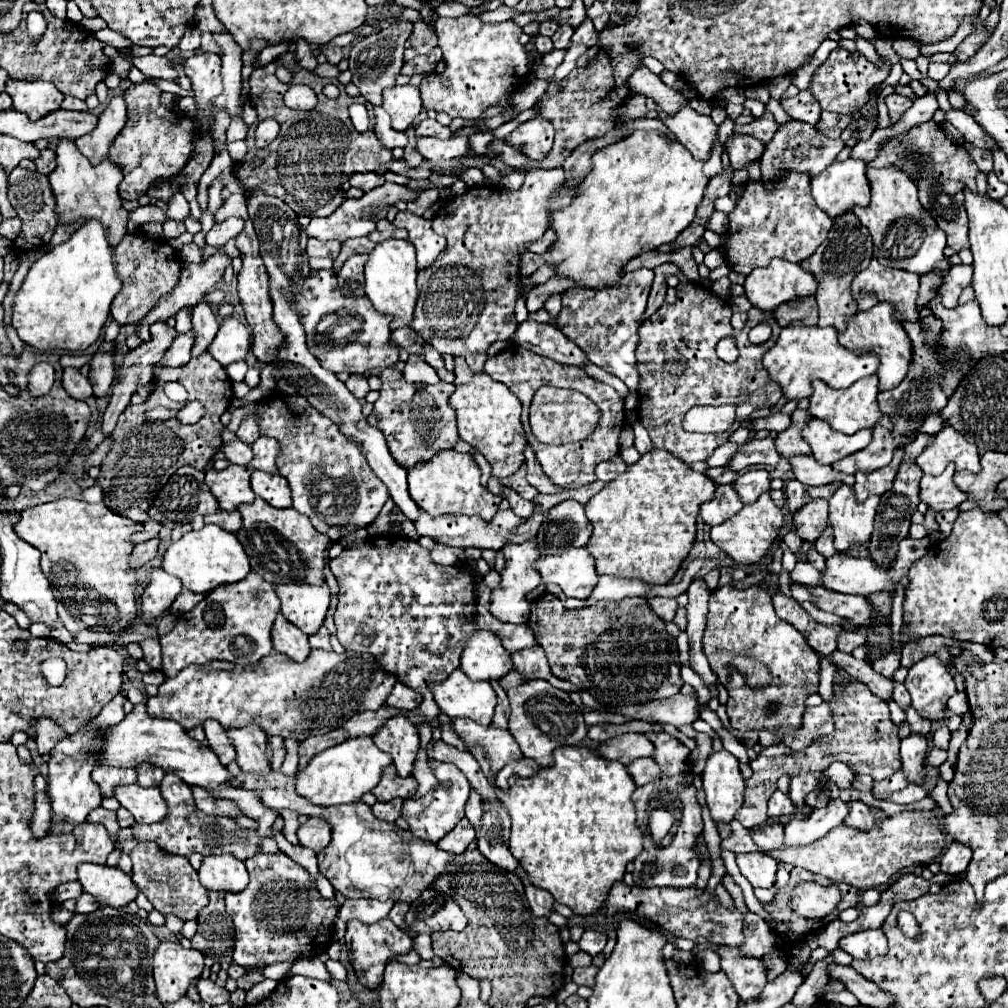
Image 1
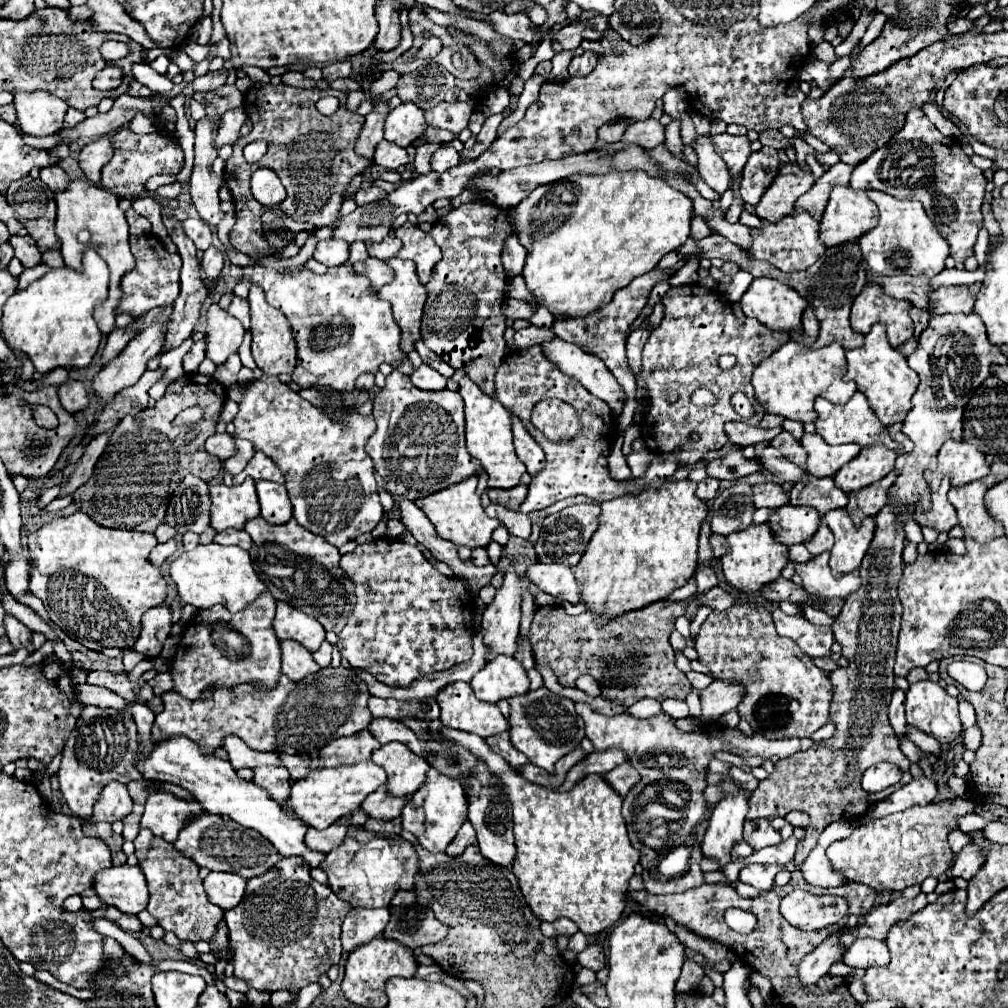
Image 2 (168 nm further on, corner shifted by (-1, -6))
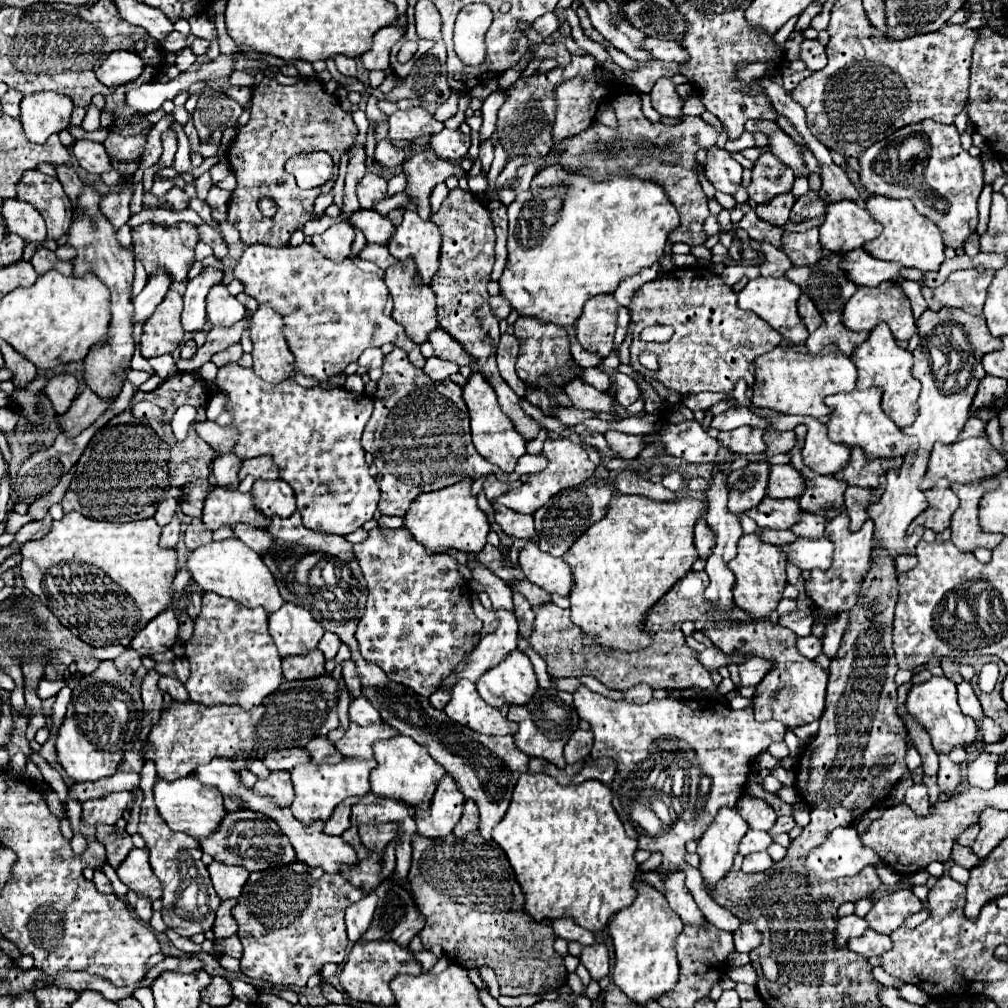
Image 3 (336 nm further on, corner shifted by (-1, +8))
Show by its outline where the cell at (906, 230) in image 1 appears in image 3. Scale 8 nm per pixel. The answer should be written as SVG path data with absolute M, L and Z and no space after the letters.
M874 195L866 201L866 209L872 213L876 221L884 225L884 231L874 241L864 245L864 251L882 261L898 261L904 267L914 267L920 271L938 271L944 257L944 241L936 223L928 221L928 217L920 215L912 201L908 199L888 199L884 195Z

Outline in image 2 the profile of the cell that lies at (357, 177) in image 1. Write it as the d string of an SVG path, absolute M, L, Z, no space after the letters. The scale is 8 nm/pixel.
M372 185L372 187L360 189L360 191L356 193L354 201L356 201L356 205L368 205L368 203L376 203L376 201L382 201L382 199L386 199L386 197L388 197L388 193L386 193L386 191L382 191L380 187Z

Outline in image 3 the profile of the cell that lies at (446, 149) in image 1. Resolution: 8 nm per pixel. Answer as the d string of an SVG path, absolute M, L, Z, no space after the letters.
M442 129L440 133L432 135L430 139L430 147L436 151L438 157L442 159L462 159L468 153L470 147L470 137L460 133L460 131L450 131L450 129Z

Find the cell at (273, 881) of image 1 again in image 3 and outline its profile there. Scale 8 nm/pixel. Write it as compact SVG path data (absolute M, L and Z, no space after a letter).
M302 861L250 873L244 893L232 909L238 921L238 937L244 945L240 971L272 985L304 987L310 975L326 963L342 963L346 955L344 911L364 893L342 879L340 873L314 879Z

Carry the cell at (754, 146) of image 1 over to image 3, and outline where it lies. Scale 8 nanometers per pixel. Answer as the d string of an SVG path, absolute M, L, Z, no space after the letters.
M764 151L754 161L748 195L756 203L764 203L780 193L790 191L792 183L794 183L792 169L788 169L772 151Z

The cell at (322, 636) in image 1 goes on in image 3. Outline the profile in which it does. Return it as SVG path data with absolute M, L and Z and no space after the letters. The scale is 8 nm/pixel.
M324 633L324 637L318 643L318 649L324 653L326 659L332 659L338 653L340 647L340 639L334 633Z

